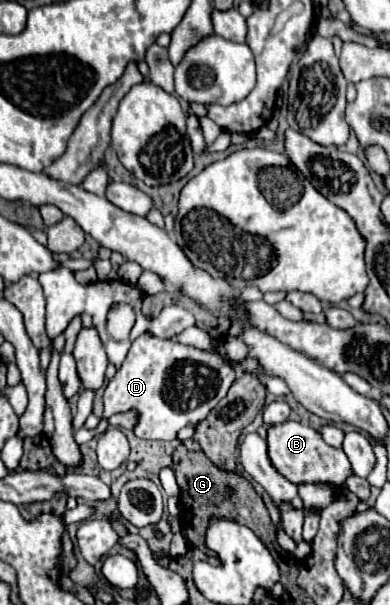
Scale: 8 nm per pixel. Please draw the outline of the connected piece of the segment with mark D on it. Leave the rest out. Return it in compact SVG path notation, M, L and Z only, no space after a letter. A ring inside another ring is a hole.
M144 332L132 342L126 360L104 390L104 418L134 410L138 414L138 422L134 424L134 434L138 438L174 440L184 426L202 422L226 396L234 380L234 368L222 362L220 356L186 348L176 338L162 340ZM172 368L174 376L170 376Z

